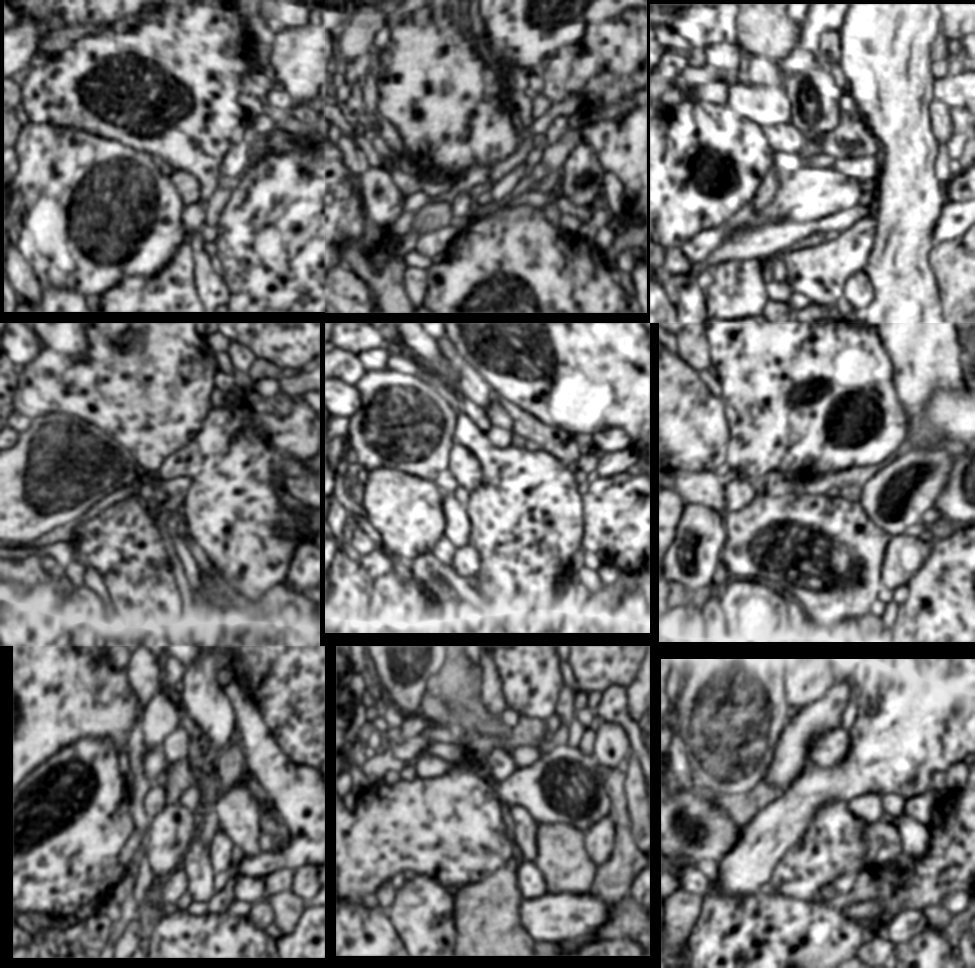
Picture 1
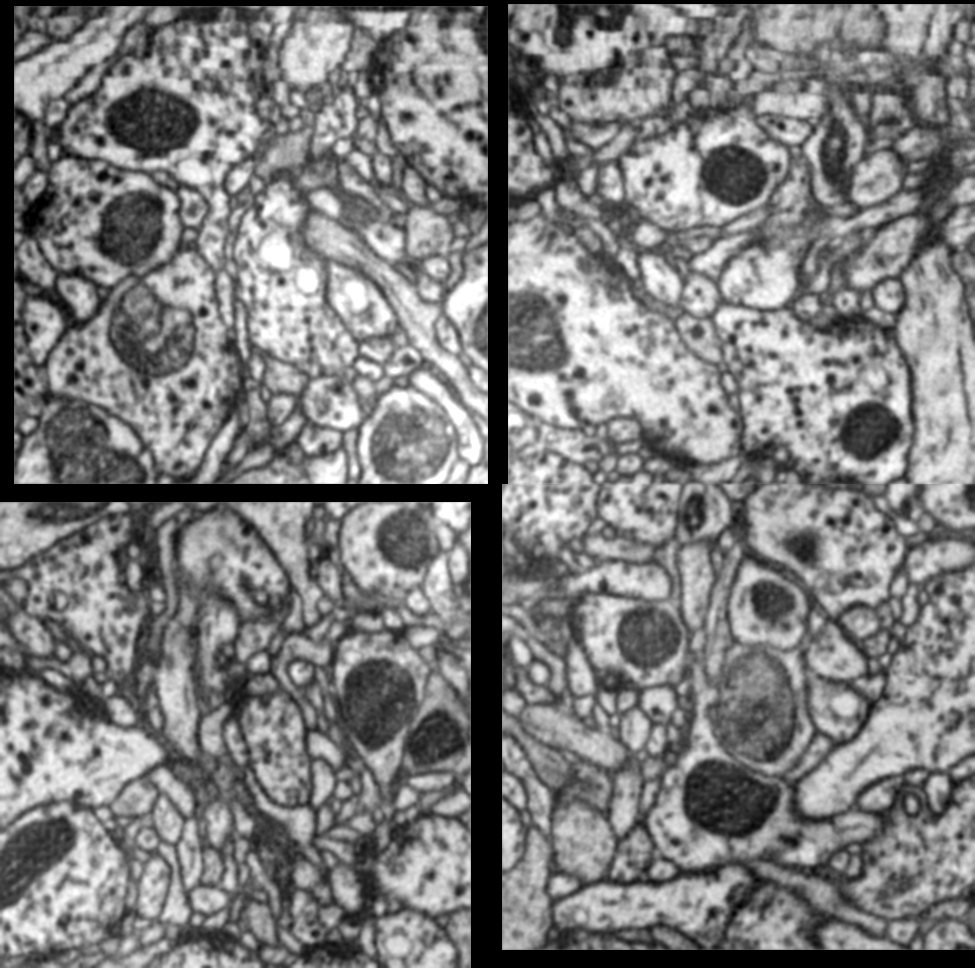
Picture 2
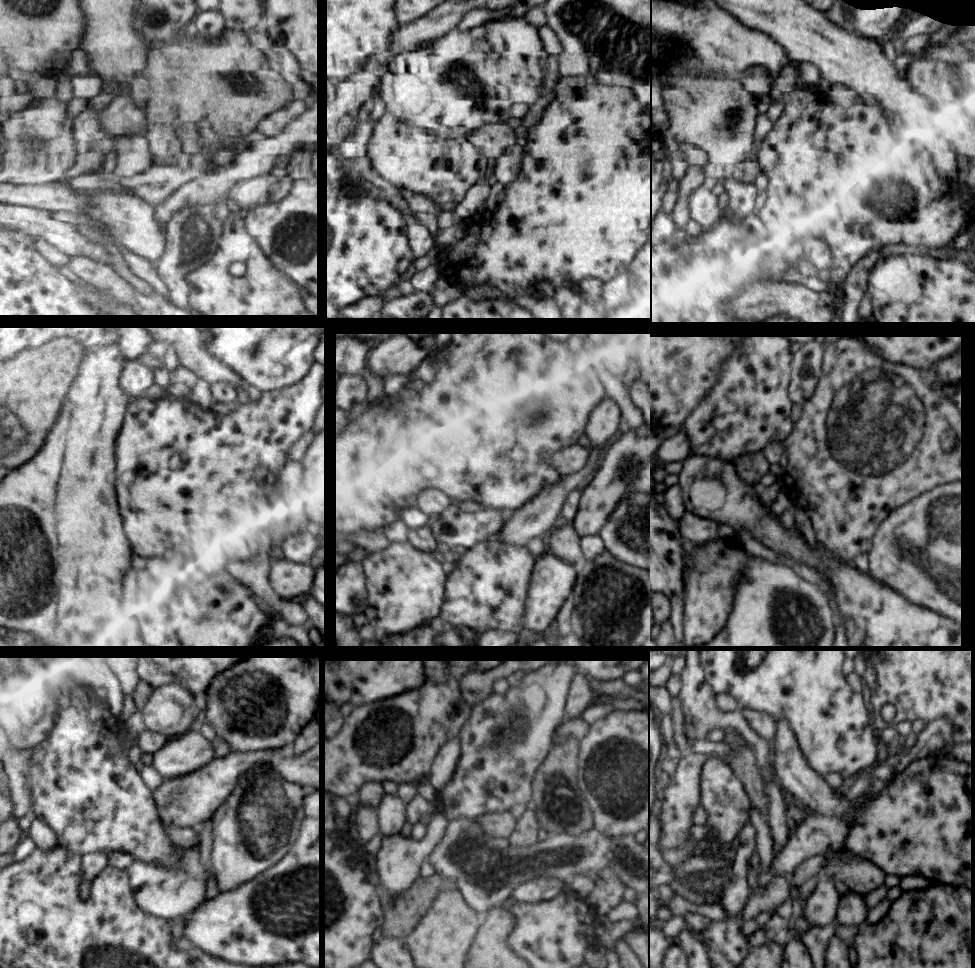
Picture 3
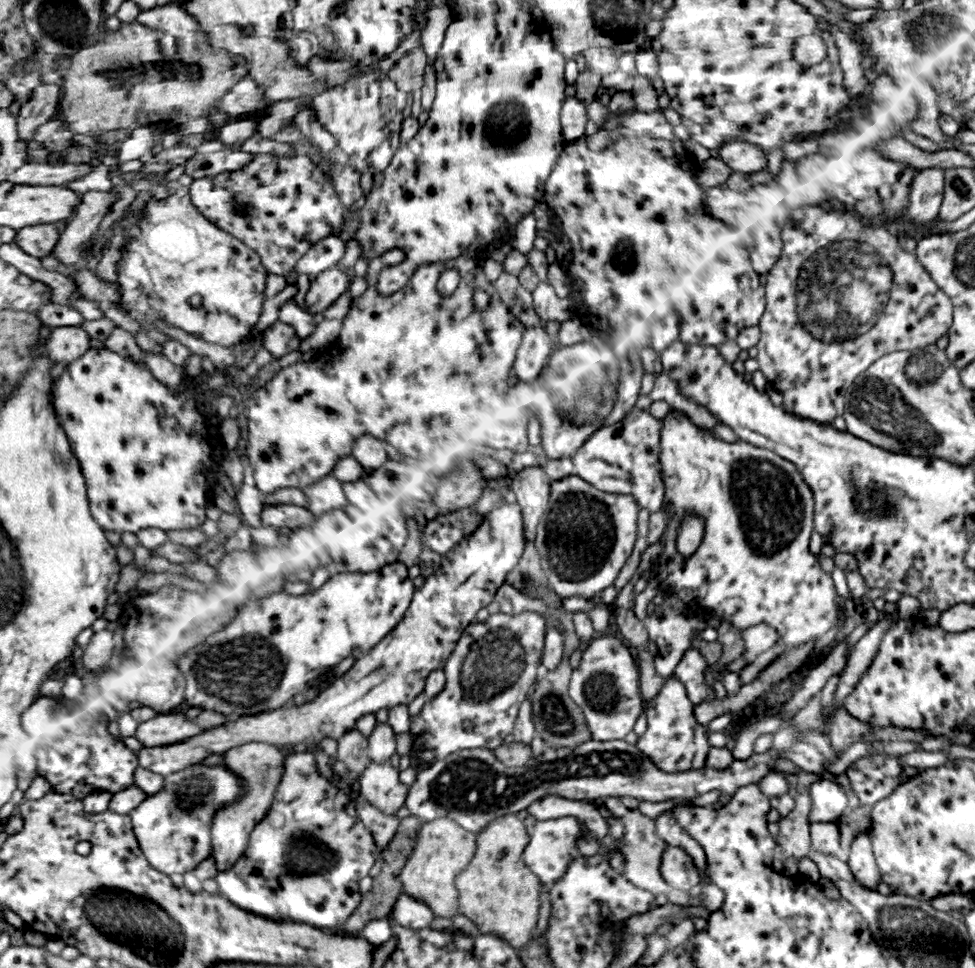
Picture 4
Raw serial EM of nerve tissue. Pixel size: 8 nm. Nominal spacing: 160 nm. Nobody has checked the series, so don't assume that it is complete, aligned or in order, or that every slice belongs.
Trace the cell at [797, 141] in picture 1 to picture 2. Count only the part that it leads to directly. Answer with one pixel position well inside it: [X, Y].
[790, 132]

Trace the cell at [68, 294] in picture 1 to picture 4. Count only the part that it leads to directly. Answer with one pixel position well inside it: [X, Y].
[926, 190]

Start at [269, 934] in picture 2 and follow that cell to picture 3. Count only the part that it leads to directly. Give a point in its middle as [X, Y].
[763, 964]

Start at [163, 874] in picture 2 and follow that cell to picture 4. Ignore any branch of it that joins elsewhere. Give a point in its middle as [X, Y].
[861, 862]

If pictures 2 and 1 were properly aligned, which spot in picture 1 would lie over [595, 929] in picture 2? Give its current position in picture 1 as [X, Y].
[574, 934]

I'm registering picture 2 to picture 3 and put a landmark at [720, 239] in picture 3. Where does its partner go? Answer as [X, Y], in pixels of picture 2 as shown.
[315, 152]

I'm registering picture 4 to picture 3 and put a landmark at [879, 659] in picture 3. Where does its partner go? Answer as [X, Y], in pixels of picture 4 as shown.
[848, 537]

